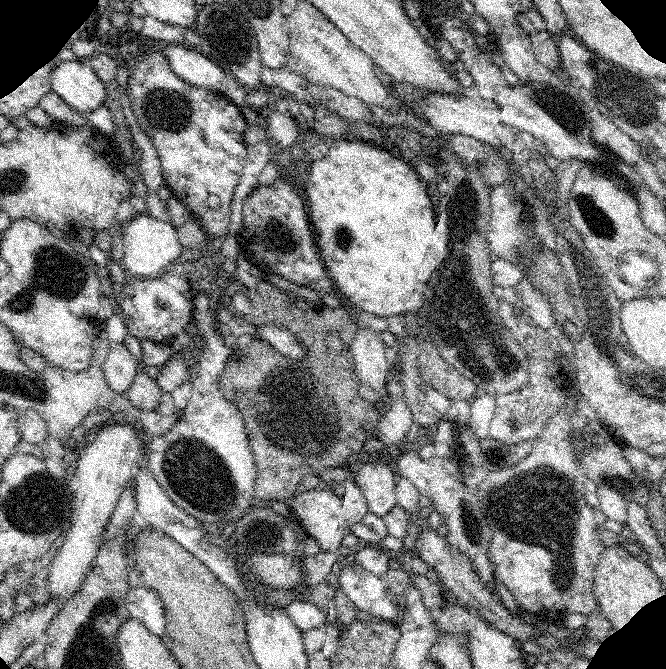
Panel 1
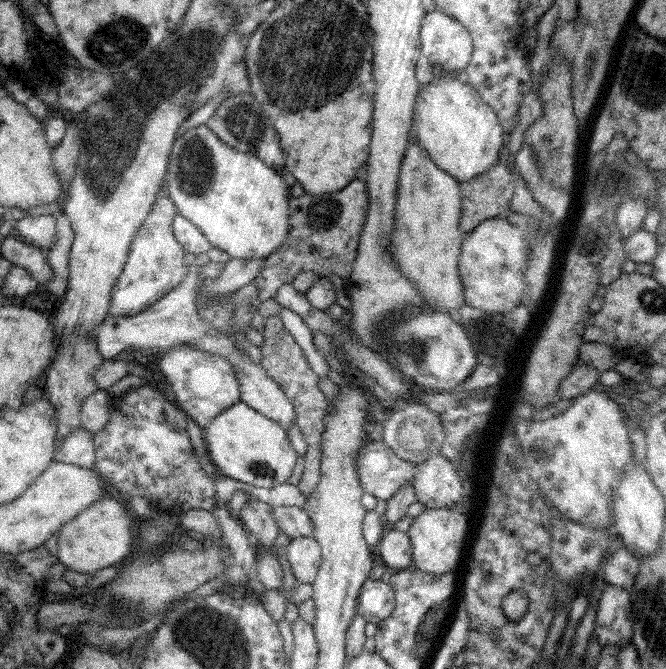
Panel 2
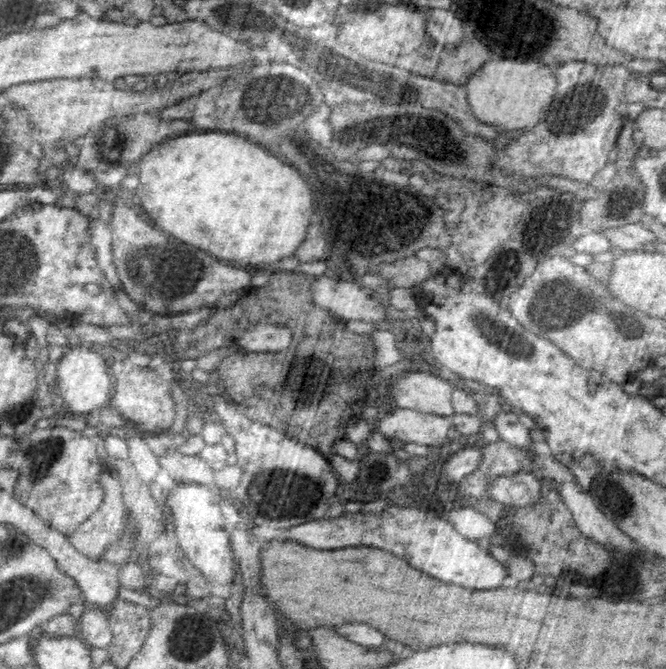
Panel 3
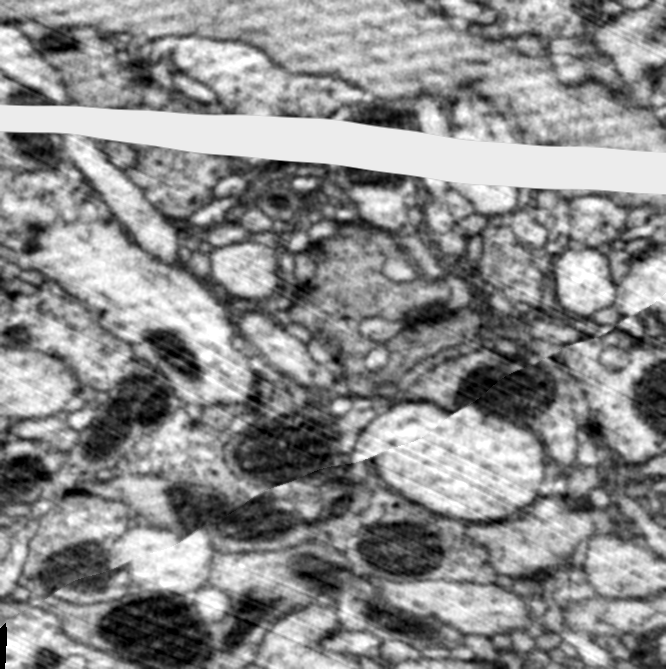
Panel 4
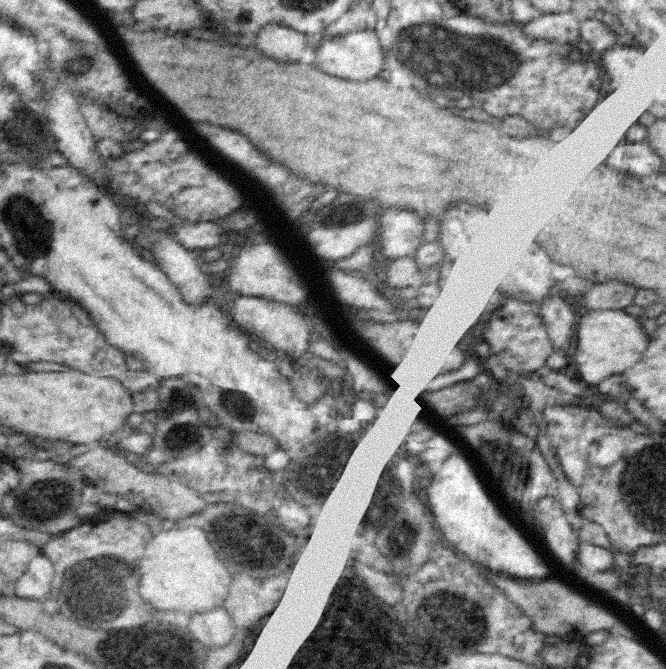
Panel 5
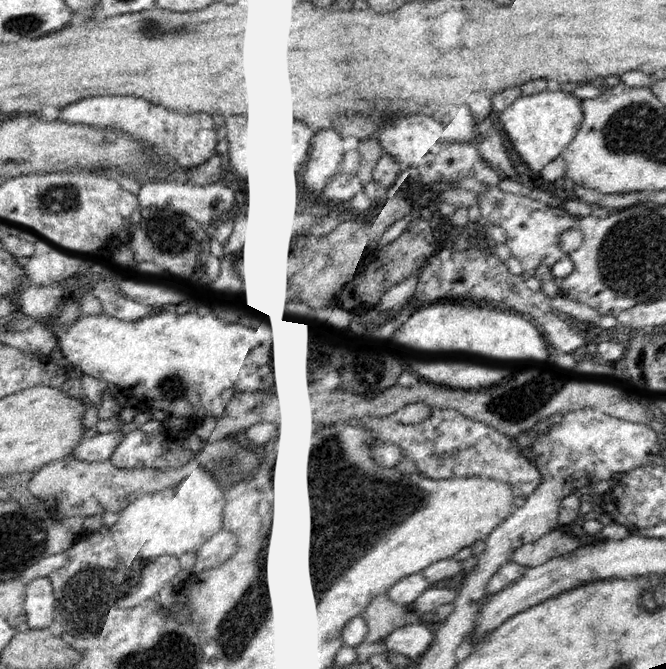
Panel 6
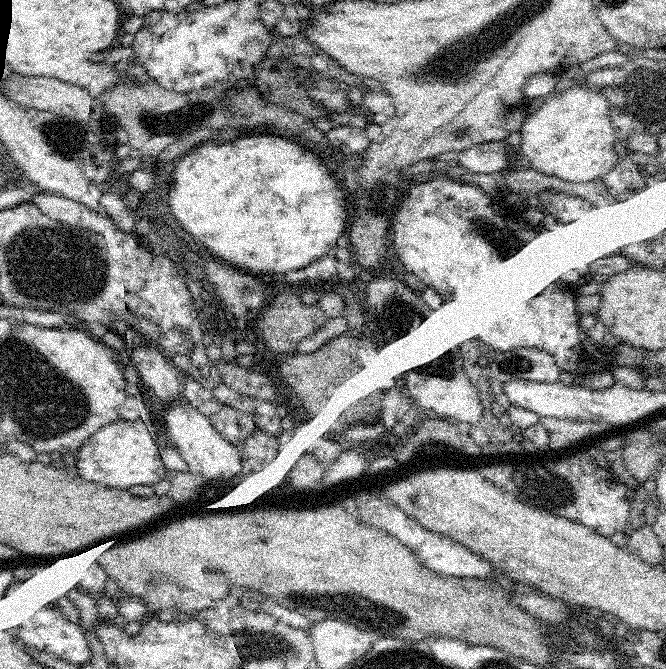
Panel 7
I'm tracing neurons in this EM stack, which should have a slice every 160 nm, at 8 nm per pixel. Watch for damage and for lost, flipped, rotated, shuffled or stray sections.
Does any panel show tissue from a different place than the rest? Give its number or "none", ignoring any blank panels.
2

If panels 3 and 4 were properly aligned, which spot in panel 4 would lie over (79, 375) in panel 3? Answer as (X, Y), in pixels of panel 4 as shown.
(580, 294)

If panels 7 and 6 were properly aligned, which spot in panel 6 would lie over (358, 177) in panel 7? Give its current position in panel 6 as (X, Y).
(398, 372)

